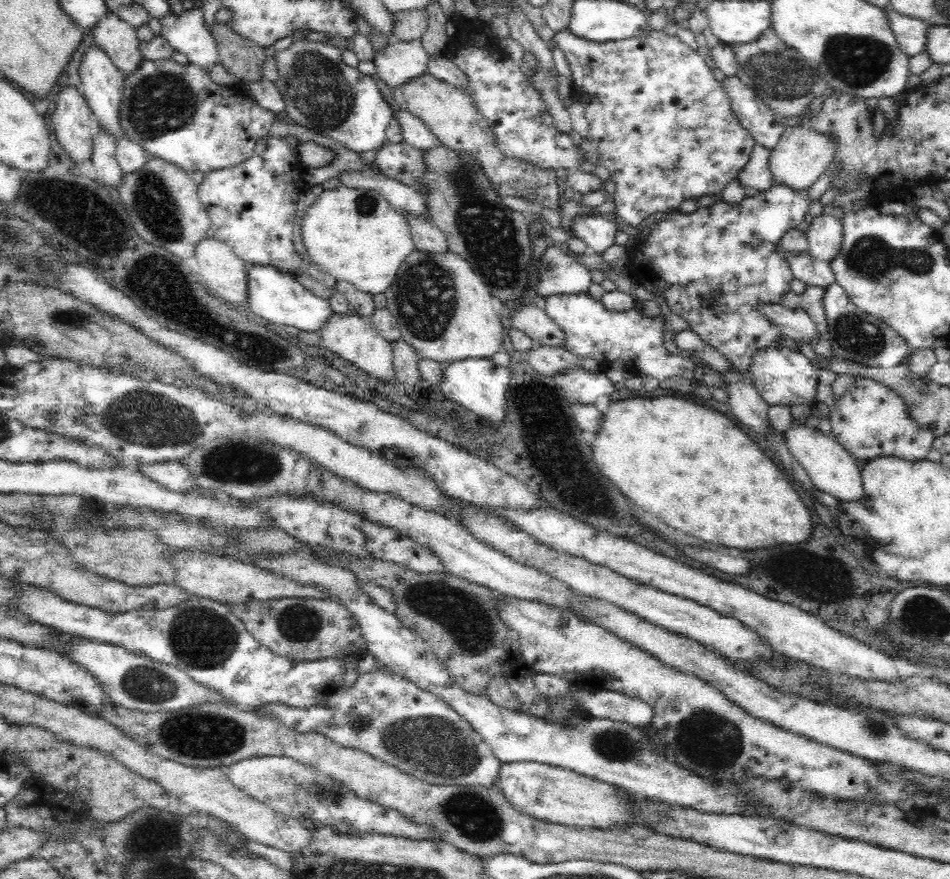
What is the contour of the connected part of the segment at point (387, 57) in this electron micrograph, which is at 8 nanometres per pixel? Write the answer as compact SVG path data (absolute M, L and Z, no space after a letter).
M420 40L388 42L382 52L374 50L374 78L386 82L394 92L398 86L412 82L420 74L428 74L428 58L430 54L420 46Z

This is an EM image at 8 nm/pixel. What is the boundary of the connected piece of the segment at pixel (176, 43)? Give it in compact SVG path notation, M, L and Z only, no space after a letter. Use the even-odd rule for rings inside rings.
M194 8L194 10L186 10L182 14L168 14L160 20L162 24L162 38L166 38L170 42L170 46L182 54L188 56L190 64L200 66L204 72L210 72L210 68L214 64L220 64L220 54L218 54L218 44L214 34L206 28L204 22L204 12L202 8Z

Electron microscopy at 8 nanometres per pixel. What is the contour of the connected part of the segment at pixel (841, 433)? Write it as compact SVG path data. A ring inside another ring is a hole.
M856 378L850 390L830 406L832 436L854 460L874 460L880 456L892 456L908 462L926 460L934 448L932 430L922 430L910 416L904 406L904 400L870 378Z

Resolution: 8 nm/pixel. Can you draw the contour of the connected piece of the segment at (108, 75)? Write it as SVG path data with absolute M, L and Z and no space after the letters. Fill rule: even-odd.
M92 44L84 58L82 58L82 66L80 66L80 80L82 80L82 94L84 94L84 100L94 116L94 120L98 122L98 126L106 132L106 134L112 134L114 140L122 138L124 136L124 130L120 126L120 116L118 116L118 110L120 110L120 102L122 102L122 92L124 92L124 74L118 70L118 66L112 64L112 60L106 56L104 48L100 48L98 44Z

